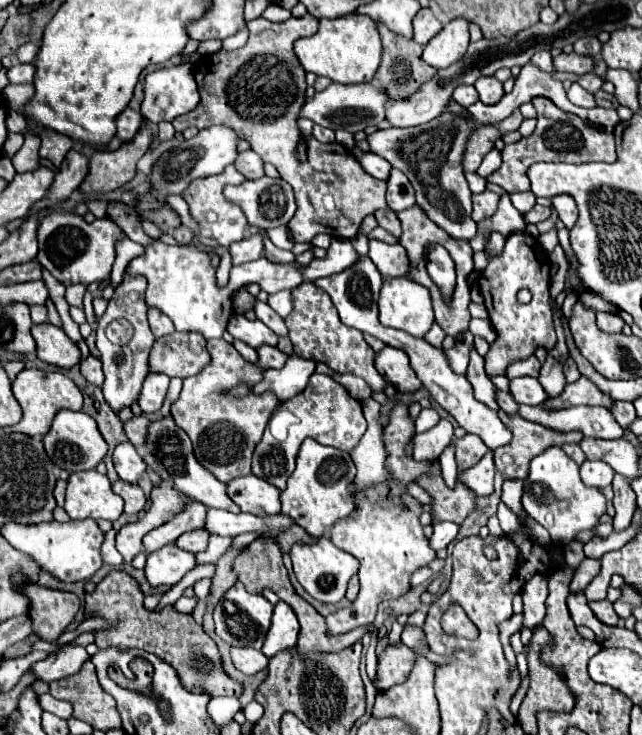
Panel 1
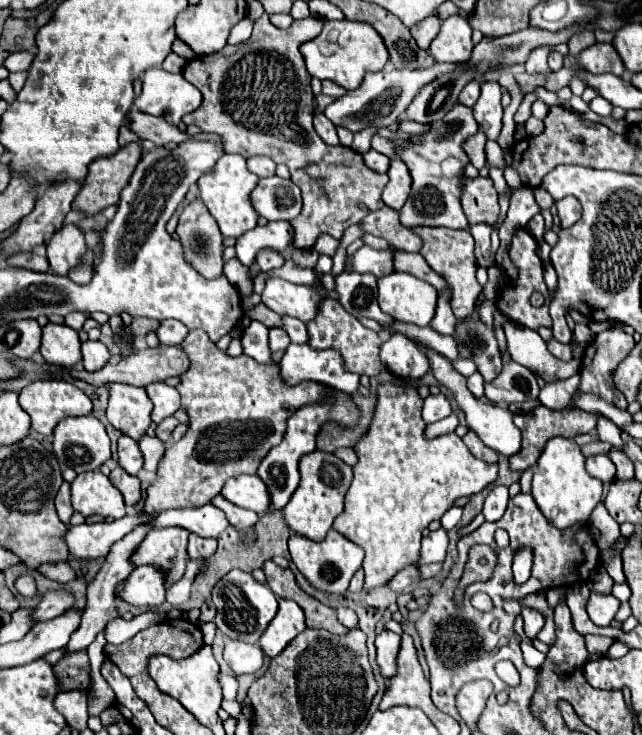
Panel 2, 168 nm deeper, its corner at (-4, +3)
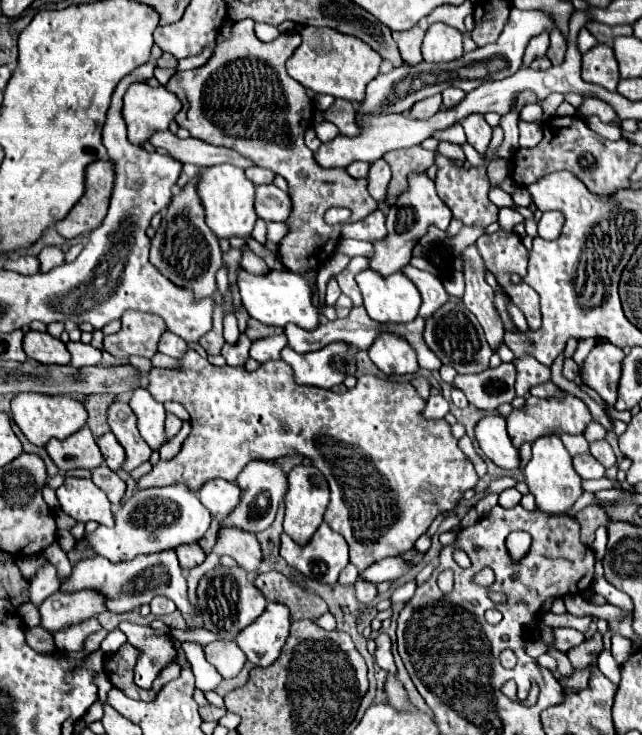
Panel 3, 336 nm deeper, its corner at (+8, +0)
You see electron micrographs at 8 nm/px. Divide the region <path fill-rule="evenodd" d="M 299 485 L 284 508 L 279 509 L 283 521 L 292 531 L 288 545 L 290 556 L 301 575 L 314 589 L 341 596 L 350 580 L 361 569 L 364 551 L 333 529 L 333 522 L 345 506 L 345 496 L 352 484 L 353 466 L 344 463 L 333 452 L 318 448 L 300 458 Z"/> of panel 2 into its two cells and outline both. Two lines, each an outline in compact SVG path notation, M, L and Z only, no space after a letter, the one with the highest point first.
M316 448L315 451L302 455L299 473L301 479L296 491L279 512L292 533L312 541L323 541L328 530L333 528L334 519L344 511L346 492L352 484L353 466L344 463L333 452Z
M333 528L328 530L326 538L323 541L312 541L302 535L292 533L288 540L290 556L294 561L295 567L298 567L301 575L314 589L323 591L325 594L335 594L341 596L346 592L350 585L350 580L361 569L364 551L342 534Z

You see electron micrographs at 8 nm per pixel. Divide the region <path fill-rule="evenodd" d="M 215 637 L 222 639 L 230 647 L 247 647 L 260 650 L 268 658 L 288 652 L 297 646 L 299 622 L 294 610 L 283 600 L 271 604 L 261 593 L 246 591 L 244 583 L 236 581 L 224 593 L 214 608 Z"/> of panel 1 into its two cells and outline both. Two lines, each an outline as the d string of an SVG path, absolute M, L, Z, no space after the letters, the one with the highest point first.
M236 581L215 605L215 637L222 639L230 647L247 647L262 651L262 645L270 629L273 610L274 605L261 593L247 592L244 583Z
M279 600L274 605L271 625L262 645L262 653L268 658L273 658L276 654L288 652L289 649L297 646L299 628L294 610L286 602Z

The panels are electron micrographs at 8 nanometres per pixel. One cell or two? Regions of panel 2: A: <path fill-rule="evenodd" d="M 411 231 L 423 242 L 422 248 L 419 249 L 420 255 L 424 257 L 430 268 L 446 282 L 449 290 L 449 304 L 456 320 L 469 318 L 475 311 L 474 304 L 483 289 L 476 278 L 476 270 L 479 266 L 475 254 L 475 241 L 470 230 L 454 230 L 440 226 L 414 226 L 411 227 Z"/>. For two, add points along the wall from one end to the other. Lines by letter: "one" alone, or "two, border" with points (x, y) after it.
A: one

